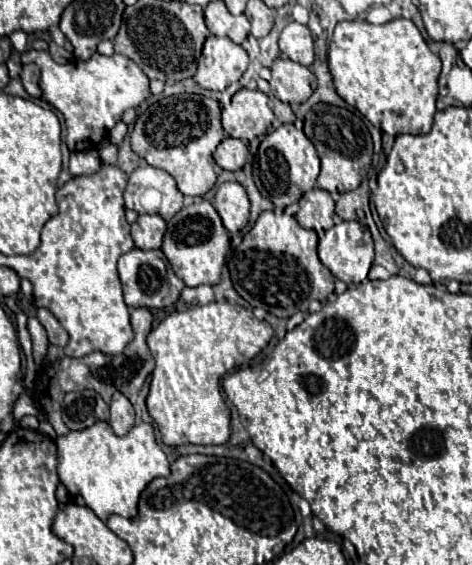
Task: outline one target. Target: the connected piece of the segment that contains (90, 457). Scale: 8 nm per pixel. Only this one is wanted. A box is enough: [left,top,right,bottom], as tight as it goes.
[57,421,171,521]

